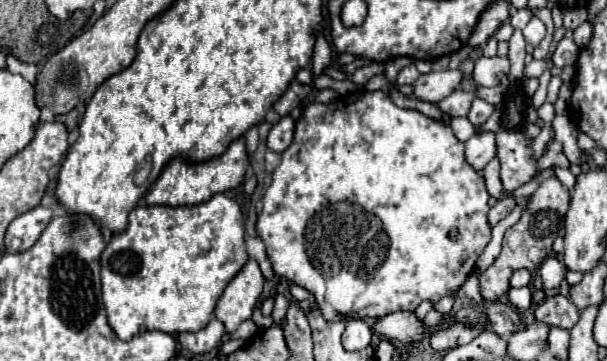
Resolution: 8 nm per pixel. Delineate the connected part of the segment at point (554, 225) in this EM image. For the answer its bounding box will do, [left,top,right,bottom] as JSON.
[480,178,570,302]

